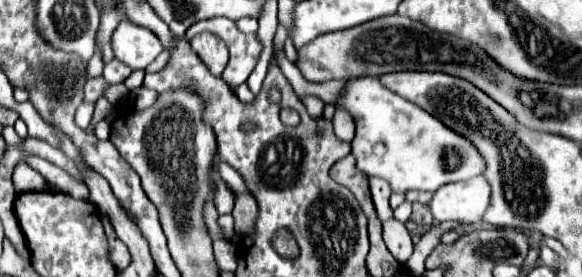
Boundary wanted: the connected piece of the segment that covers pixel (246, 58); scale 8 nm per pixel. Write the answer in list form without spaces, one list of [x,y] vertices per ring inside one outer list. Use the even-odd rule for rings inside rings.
[[[212,17],[208,21],[198,21],[196,25],[192,25],[186,31],[186,39],[192,39],[194,35],[204,33],[204,31],[210,31],[210,33],[218,35],[226,43],[226,47],[230,51],[228,67],[222,73],[224,83],[228,87],[232,87],[232,89],[238,87],[240,83],[244,83],[248,79],[248,75],[252,73],[252,69],[254,69],[254,65],[258,61],[260,49],[262,49],[256,35],[242,33],[232,19]]]

